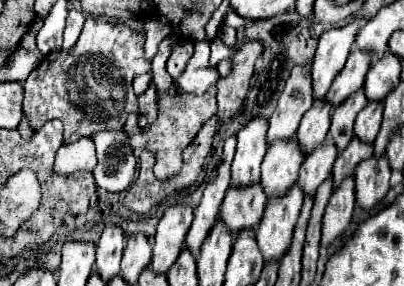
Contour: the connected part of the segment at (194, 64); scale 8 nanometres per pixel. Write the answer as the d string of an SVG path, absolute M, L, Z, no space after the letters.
M201 41L197 43L195 53L187 63L187 69L175 83L191 95L203 95L217 81L219 81L219 73L215 67L209 65L209 41Z

